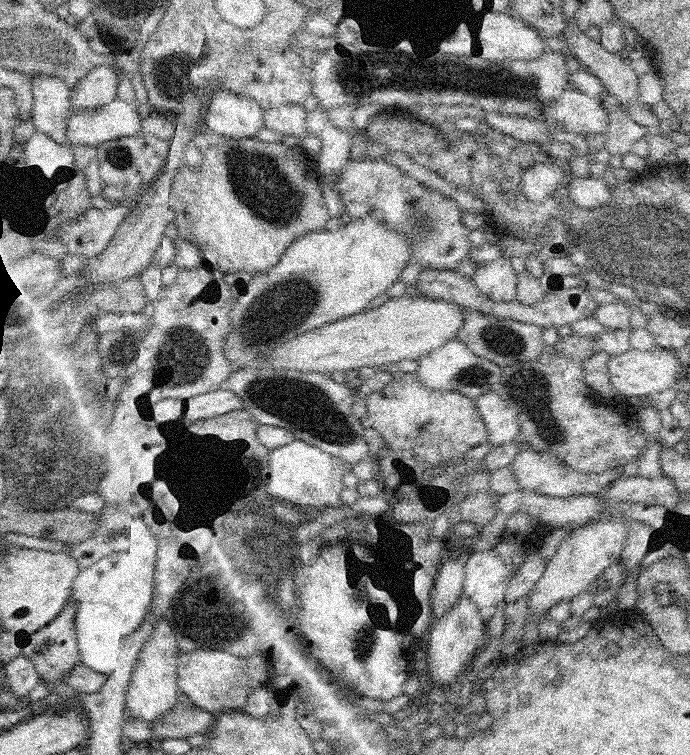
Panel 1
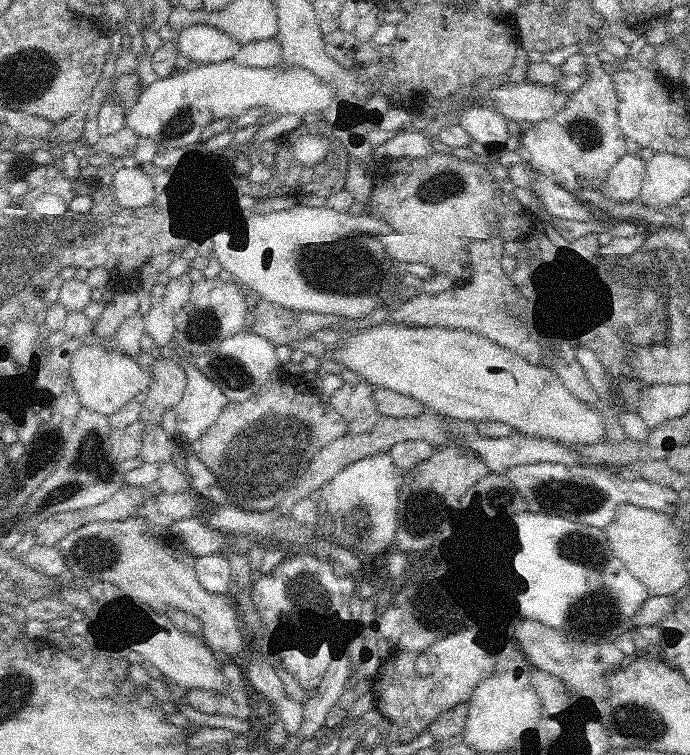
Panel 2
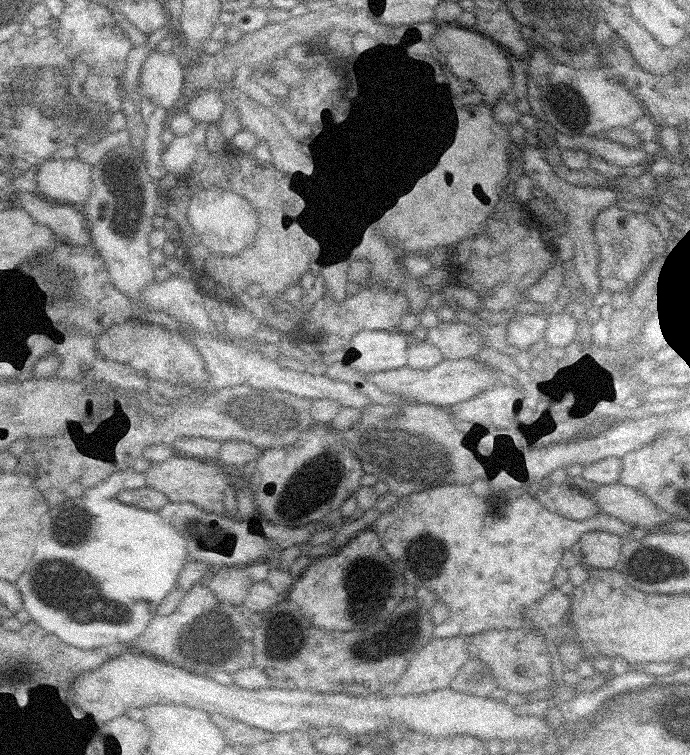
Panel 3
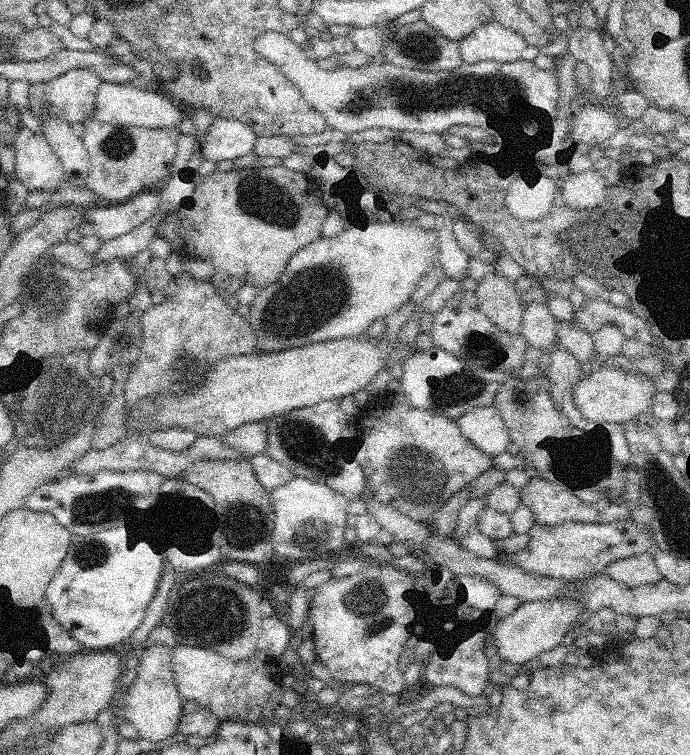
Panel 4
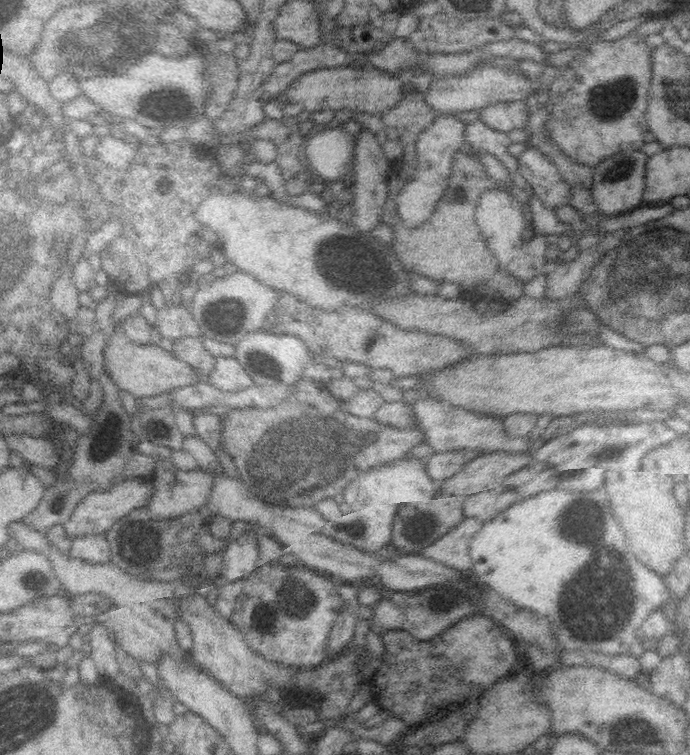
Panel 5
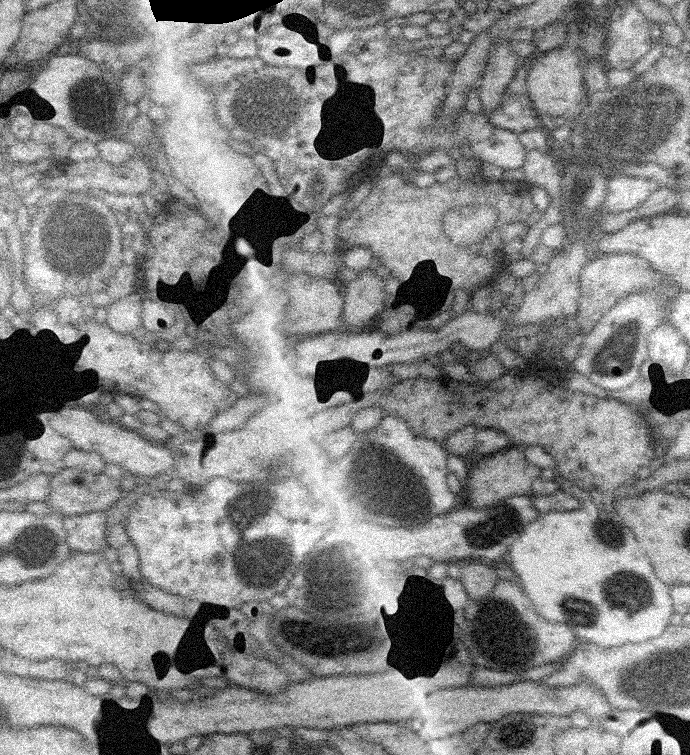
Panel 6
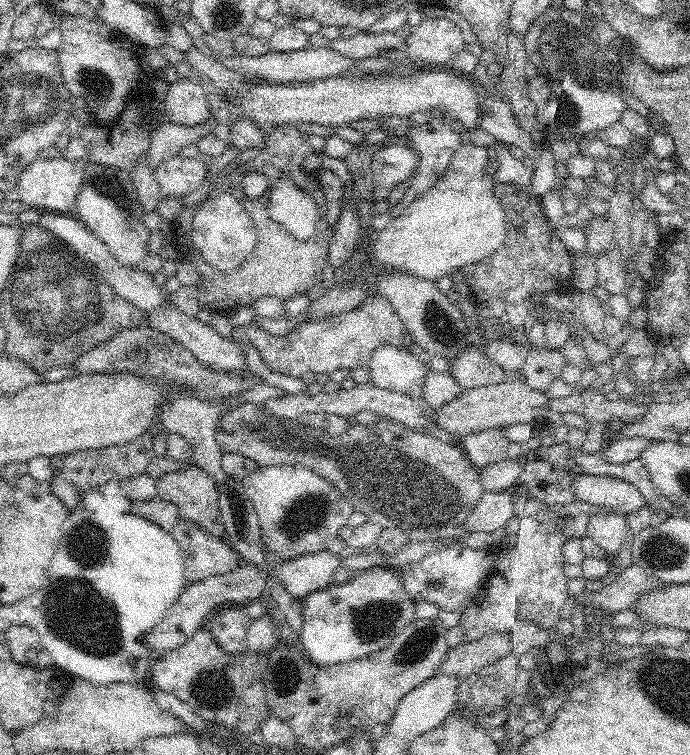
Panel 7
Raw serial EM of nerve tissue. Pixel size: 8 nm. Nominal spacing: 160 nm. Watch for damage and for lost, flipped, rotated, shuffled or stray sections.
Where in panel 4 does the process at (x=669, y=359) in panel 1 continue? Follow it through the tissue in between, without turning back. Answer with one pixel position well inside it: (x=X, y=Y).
(x=612, y=395)

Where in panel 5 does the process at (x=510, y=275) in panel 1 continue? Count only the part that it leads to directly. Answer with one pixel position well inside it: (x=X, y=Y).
(x=174, y=322)

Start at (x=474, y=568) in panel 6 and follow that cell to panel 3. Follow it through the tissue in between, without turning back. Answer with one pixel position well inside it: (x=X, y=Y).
(x=230, y=586)

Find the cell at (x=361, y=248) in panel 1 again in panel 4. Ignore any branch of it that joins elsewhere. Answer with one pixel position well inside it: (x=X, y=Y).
(x=336, y=288)

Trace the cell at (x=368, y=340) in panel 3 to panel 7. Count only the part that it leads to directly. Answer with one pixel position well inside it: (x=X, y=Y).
(x=394, y=368)

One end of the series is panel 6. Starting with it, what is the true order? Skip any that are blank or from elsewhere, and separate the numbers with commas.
6, 3, 7, 5, 2, 4, 1

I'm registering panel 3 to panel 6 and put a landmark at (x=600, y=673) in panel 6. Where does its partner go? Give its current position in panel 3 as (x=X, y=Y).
(x=110, y=661)

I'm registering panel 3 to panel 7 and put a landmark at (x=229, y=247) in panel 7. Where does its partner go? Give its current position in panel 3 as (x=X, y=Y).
(x=220, y=233)

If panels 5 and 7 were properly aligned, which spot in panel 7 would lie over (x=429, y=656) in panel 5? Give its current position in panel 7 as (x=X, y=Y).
(x=234, y=690)

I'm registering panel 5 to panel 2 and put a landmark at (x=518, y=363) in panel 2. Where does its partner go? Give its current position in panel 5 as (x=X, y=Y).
(x=548, y=360)

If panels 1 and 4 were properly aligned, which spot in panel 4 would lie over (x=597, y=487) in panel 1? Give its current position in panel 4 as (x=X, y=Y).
(x=592, y=525)

